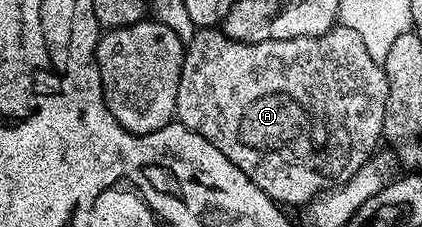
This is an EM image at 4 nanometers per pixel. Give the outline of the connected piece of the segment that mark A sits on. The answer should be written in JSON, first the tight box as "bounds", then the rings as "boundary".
{"bounds":[175,26,387,206],"boundary":[[[336,26],[325,34],[317,34],[316,36],[246,44],[240,40],[229,38],[218,27],[213,27],[198,29],[194,38],[186,41],[181,78],[177,86],[175,114],[178,123],[185,125],[186,128],[197,134],[201,134],[201,138],[213,142],[213,146],[217,146],[217,150],[221,150],[221,154],[225,154],[225,158],[229,158],[231,164],[238,166],[262,192],[269,194],[271,200],[283,206],[288,206],[287,204],[300,204],[301,206],[314,200],[319,193],[327,192],[329,189],[343,184],[349,178],[353,178],[353,174],[357,174],[357,170],[361,170],[363,163],[380,147],[383,123],[385,122],[386,101],[387,76],[383,72],[383,65],[373,62],[373,58],[369,58],[369,50],[365,50],[360,36],[353,30]]]}

